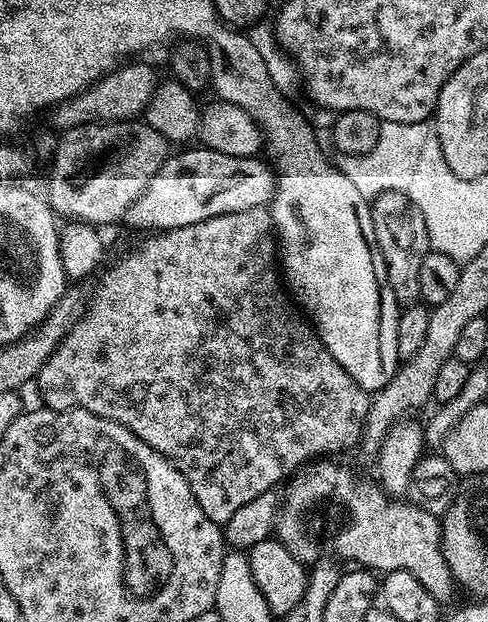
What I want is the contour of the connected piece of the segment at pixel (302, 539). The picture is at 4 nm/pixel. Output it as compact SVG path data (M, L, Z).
M322 458L303 467L285 485L286 492L278 510L278 520L274 524L277 540L307 566L313 566L327 556L339 561L354 560L350 562L378 574L407 572L420 582L420 586L424 586L424 590L428 590L428 594L432 594L432 598L439 602L452 599L456 585L452 570L448 570L448 562L444 558L439 517L428 514L428 510L405 499L387 496L381 483L369 484L366 480L358 480L352 469L342 464L334 465L330 460L333 459Z

